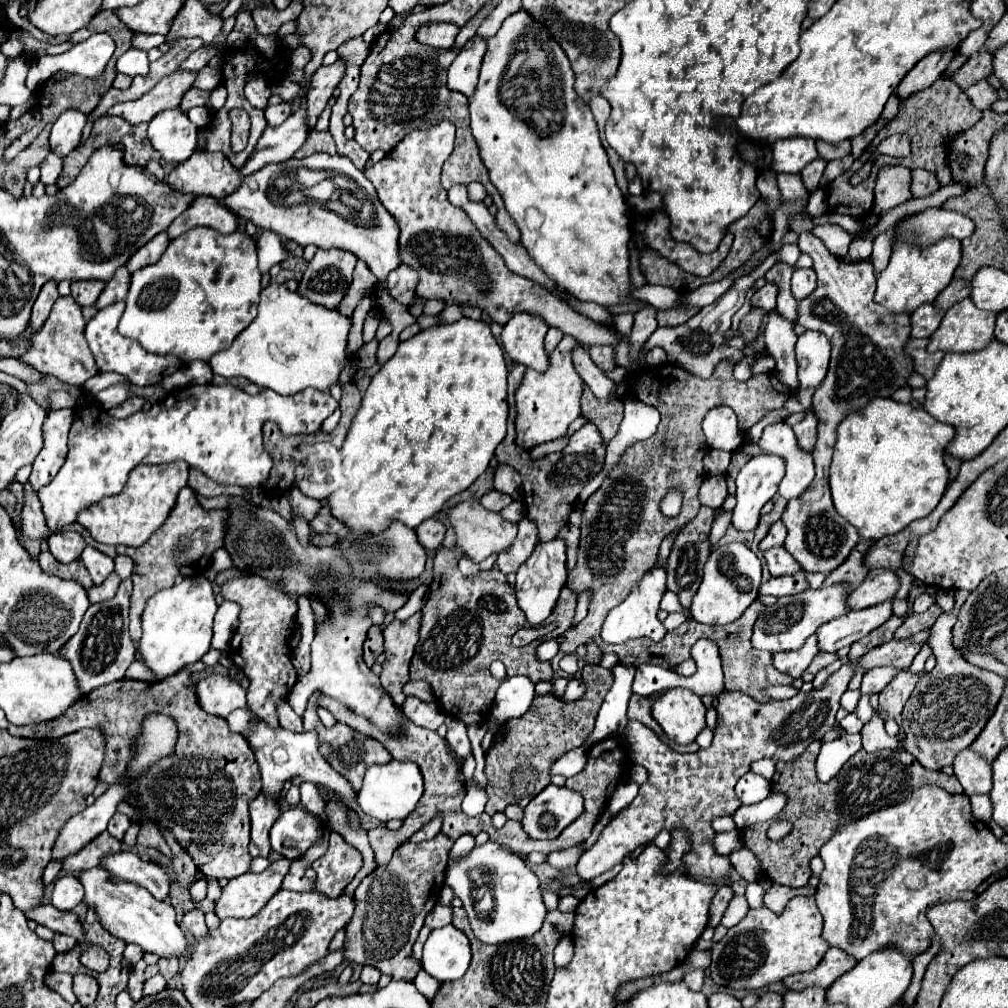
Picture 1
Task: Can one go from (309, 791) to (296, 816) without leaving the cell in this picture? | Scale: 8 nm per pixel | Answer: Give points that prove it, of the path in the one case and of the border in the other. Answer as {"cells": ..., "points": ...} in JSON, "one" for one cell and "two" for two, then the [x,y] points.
{"cells":"two","points":[[300,805],[302,805],[307,811],[309,811],[309,813],[316,815],[319,819],[321,819],[321,821],[325,825]]}

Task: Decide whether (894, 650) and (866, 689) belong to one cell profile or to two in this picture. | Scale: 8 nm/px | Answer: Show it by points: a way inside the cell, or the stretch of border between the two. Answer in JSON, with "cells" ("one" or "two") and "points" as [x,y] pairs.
{"cells":"two","points":[[865,671],[869,669],[874,669],[875,667],[889,665],[894,665],[895,667],[898,667],[902,670]]}

